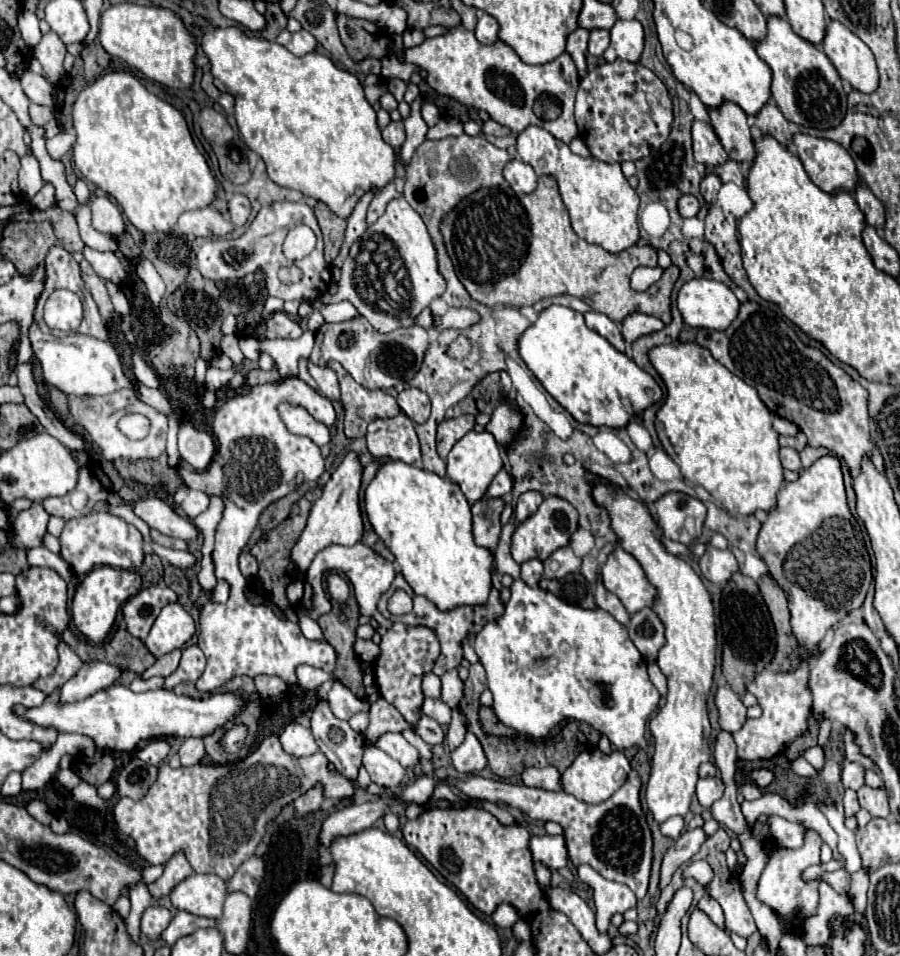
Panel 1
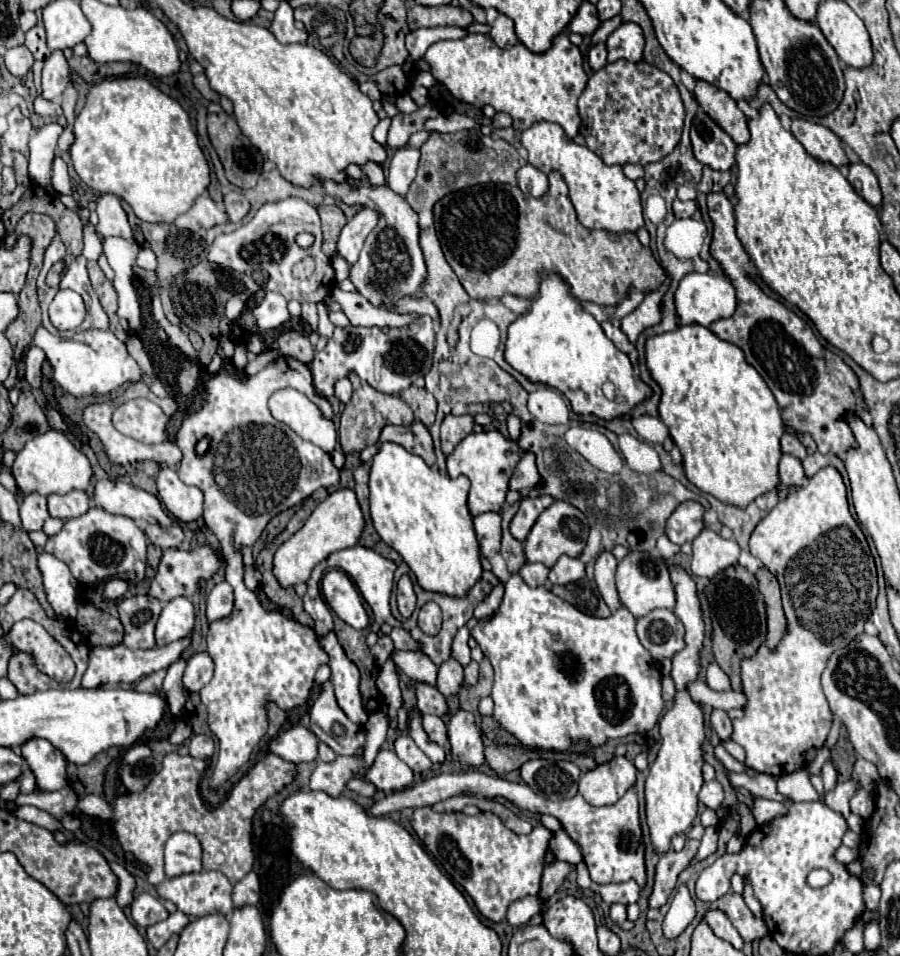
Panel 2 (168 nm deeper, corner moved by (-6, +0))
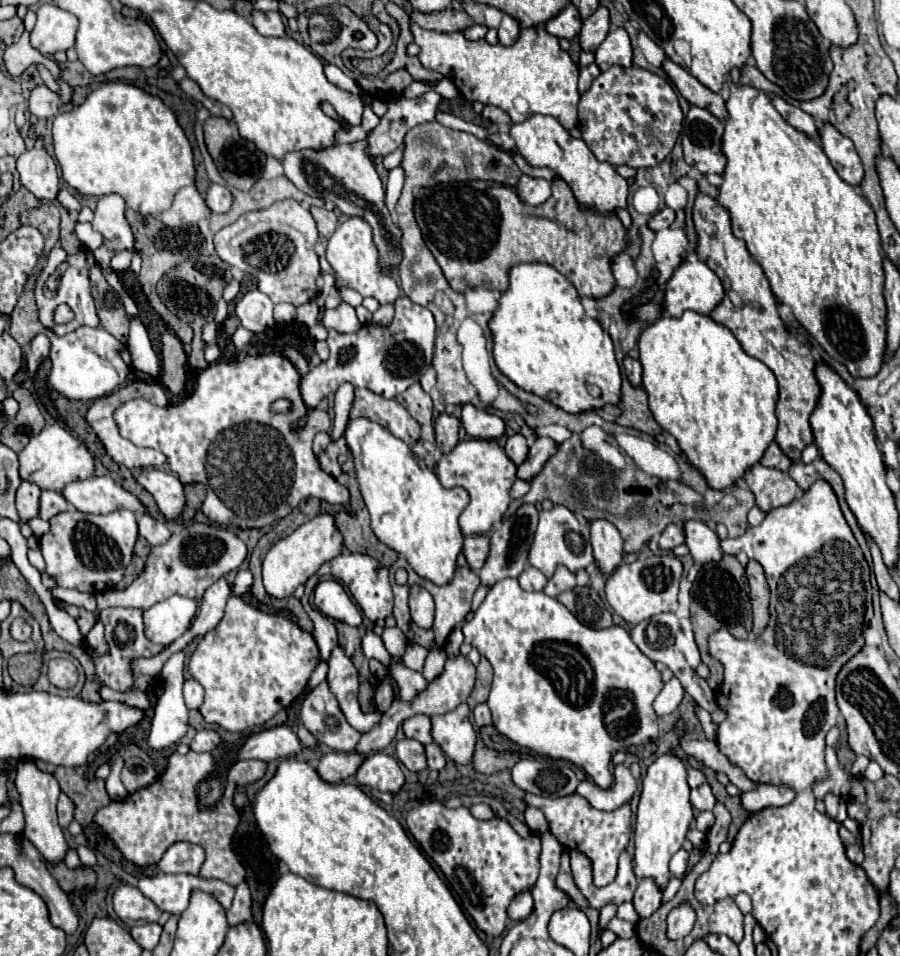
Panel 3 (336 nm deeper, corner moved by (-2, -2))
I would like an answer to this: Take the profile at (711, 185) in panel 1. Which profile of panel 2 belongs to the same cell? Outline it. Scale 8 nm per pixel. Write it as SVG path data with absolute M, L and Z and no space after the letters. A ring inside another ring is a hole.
M722 192L708 194L708 214L714 224L710 254L720 262L726 278L736 288L738 300L734 314L730 318L712 322L710 330L718 338L740 346L746 352L748 362L760 370L780 406L784 426L790 426L796 434L810 434L818 444L818 452L842 456L844 450L852 446L854 438L848 430L848 424L840 422L840 416L846 410L852 410L860 416L864 414L858 410L854 398L854 394L860 394L856 374L844 364L840 356L828 352L818 342L812 328L802 318L788 310L782 302L766 296L762 288L750 278L746 270L750 256L746 254L734 230L734 206Z

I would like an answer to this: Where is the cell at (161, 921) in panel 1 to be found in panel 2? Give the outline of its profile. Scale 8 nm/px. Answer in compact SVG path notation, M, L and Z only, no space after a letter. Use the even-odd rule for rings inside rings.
M148 892L136 894L134 900L132 900L132 904L130 904L130 910L132 910L134 922L138 926L144 926L144 928L148 928L148 926L152 926L152 924L162 922L164 918L168 918L168 912L166 912L164 904L156 896L152 896Z

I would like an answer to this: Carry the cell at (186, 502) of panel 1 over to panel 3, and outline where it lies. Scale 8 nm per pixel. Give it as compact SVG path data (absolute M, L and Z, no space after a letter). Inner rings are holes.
M142 468L136 480L154 496L166 520L176 520L186 506L184 486L176 474L158 468Z

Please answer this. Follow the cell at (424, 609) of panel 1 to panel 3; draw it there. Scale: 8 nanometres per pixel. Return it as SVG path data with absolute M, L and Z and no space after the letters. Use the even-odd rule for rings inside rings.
M400 556L398 562L390 568L390 572L394 574L396 568L406 568L408 574L410 574L406 586L396 586L396 584L392 582L392 588L394 588L394 618L396 618L396 622L398 622L398 628L404 632L404 636L406 636L412 644L420 644L420 646L426 648L426 650L444 648L448 634L450 634L450 632L454 630L454 626L460 624L460 622L464 620L464 616L470 612L472 596L474 596L476 588L480 586L480 578L478 578L478 574L472 572L470 568L458 568L456 574L454 574L454 580L452 580L450 584L446 584L446 586L436 586L436 584L432 584L432 582L420 578L420 576L410 568L410 564L406 562L406 558L402 558L402 556ZM412 586L422 586L422 588L426 588L426 590L432 594L434 602L436 602L436 618L434 618L434 626L432 626L430 630L422 630L422 628L418 628L418 626L412 622L412 618L410 618L410 608L408 608L408 590L410 590Z

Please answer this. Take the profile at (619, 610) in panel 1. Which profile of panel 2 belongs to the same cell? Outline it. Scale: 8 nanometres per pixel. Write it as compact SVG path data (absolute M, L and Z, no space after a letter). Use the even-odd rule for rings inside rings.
M604 550L596 558L596 566L594 566L594 576L596 576L598 590L600 590L604 602L608 604L610 610L616 610L620 606L618 592L616 592L616 584L614 584L616 564L618 564L618 560L614 558L614 554L610 550Z

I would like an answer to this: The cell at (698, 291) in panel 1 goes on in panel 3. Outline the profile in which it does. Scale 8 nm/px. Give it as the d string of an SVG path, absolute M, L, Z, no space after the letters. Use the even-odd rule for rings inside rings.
M698 258L678 266L664 288L664 310L668 316L682 316L684 310L694 310L704 316L724 300L720 278Z

